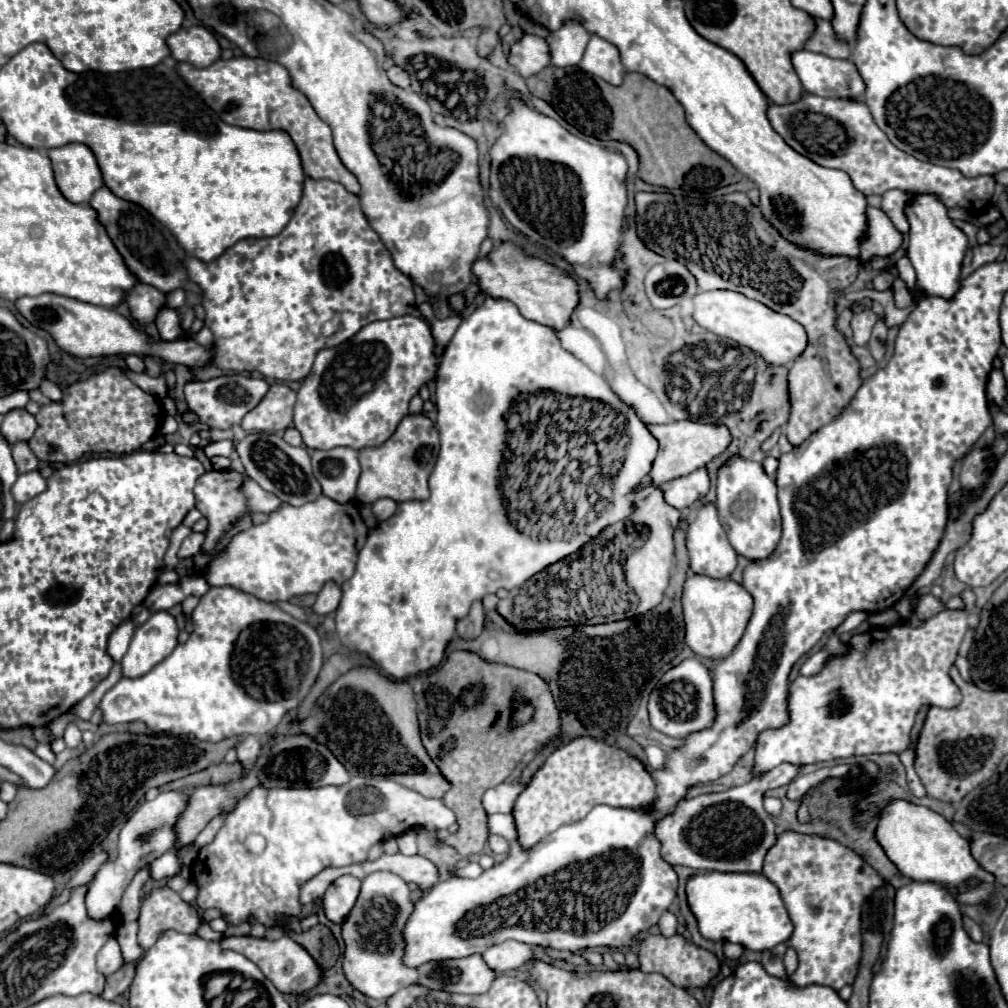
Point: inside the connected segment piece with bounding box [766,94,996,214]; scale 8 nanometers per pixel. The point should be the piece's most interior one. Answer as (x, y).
(837, 133)

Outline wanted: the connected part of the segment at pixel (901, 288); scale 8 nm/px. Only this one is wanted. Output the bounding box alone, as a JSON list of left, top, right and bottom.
[892,278,914,308]

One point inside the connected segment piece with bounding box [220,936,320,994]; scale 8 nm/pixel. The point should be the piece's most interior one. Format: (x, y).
(290, 968)

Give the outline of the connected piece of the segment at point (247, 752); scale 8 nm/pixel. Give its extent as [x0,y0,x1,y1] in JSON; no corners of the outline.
[236,736,260,776]

